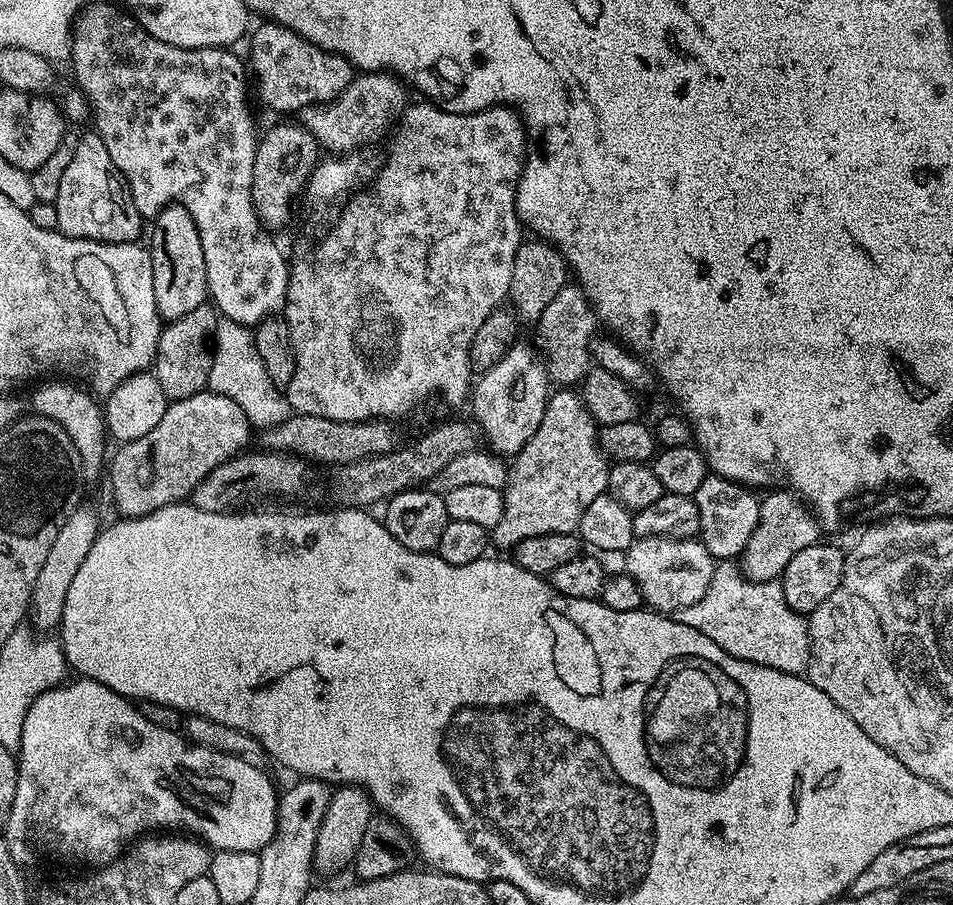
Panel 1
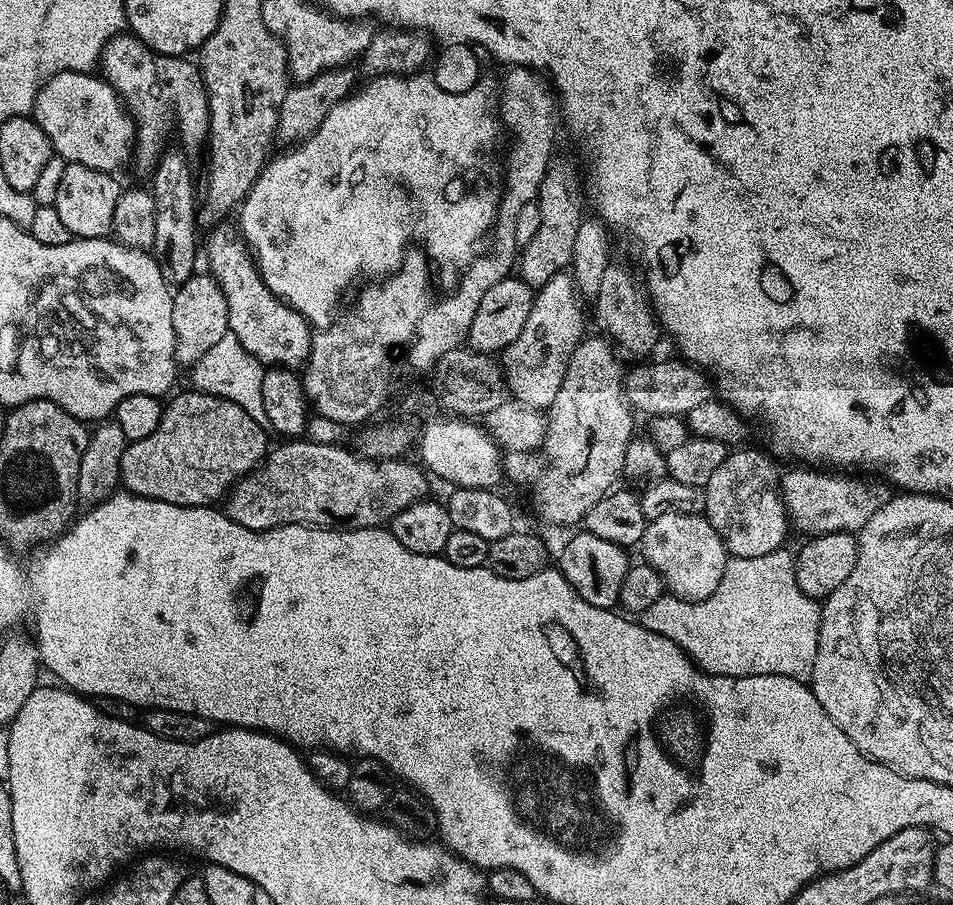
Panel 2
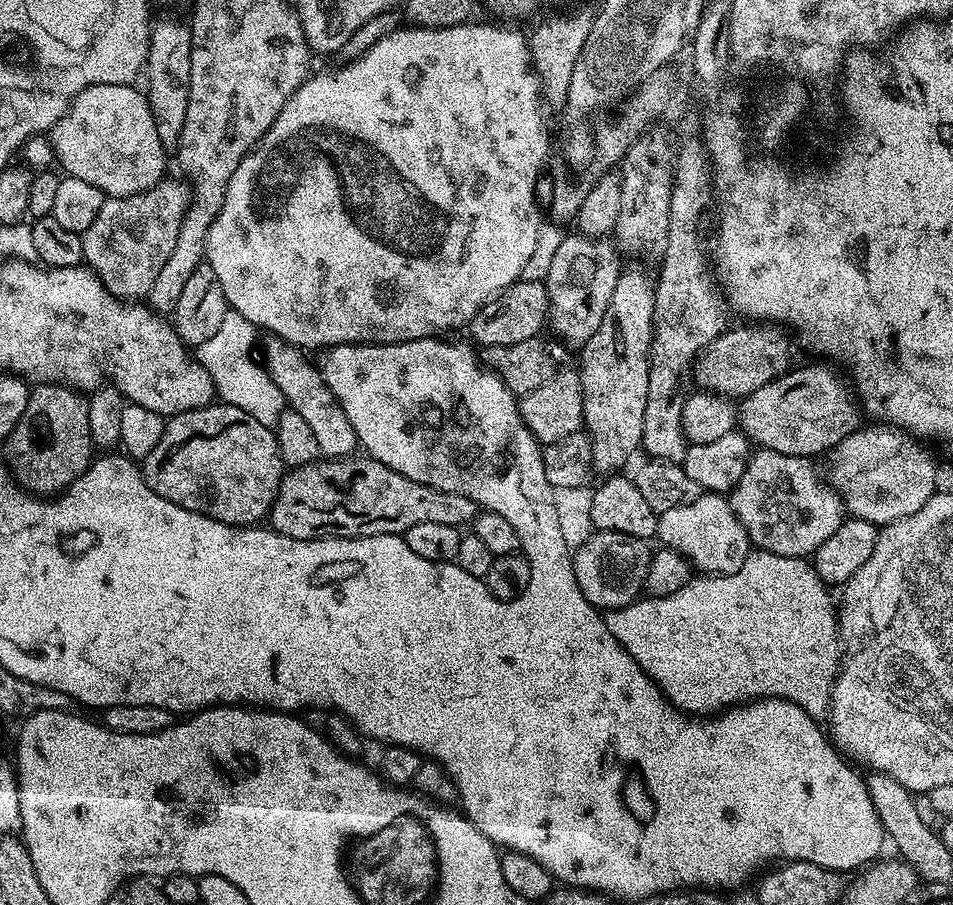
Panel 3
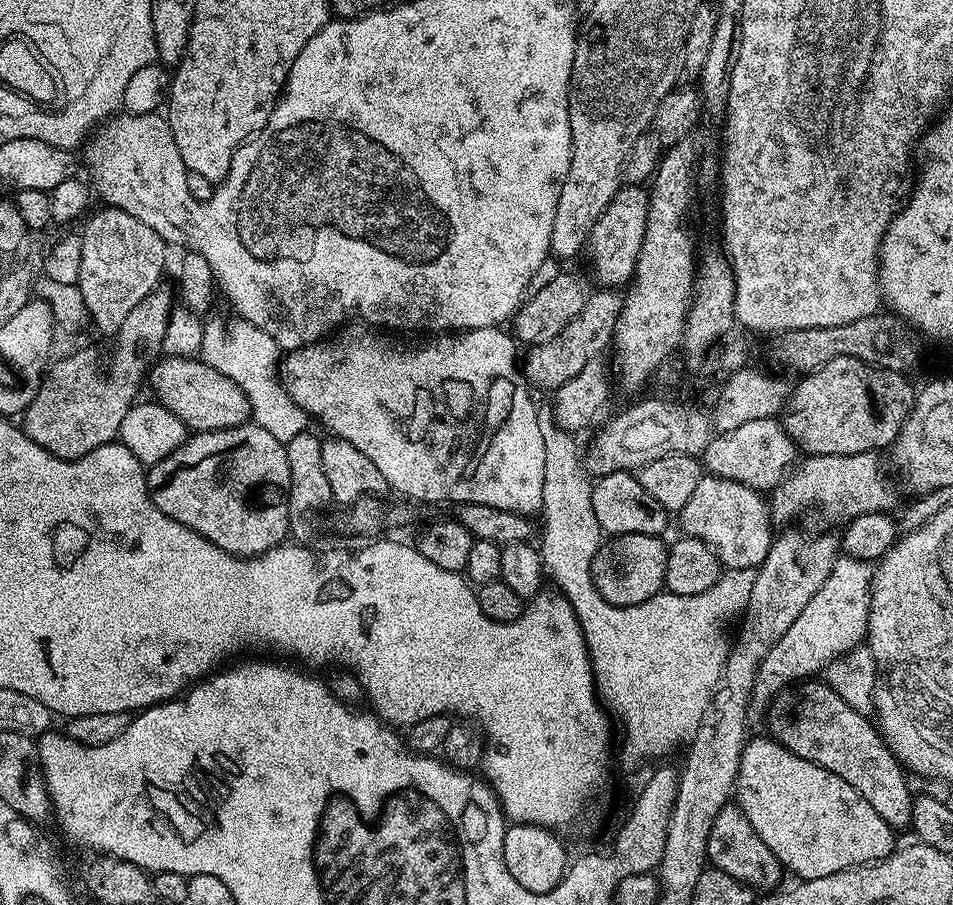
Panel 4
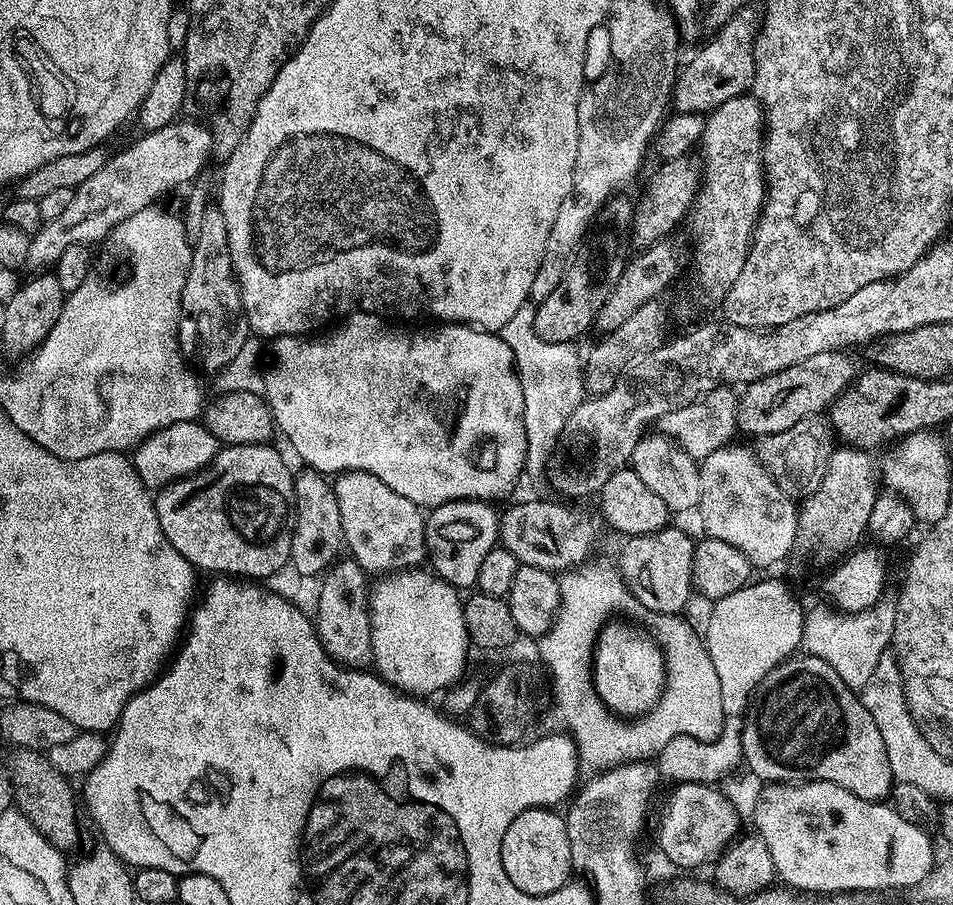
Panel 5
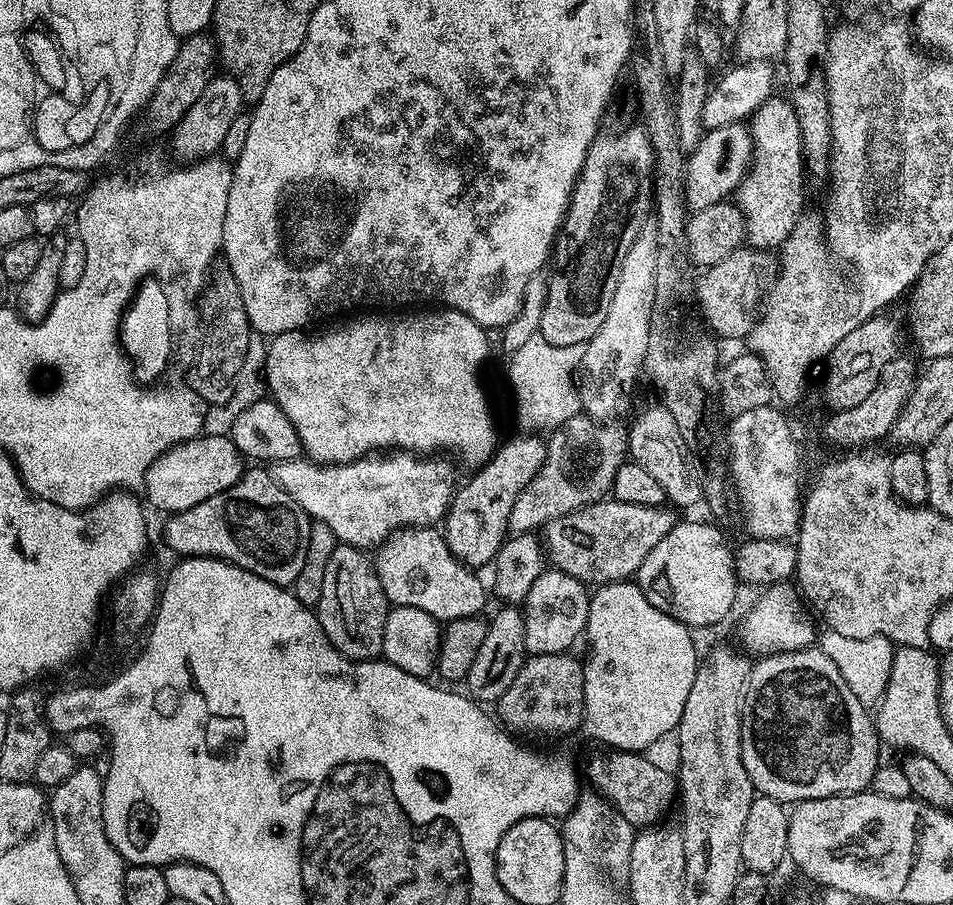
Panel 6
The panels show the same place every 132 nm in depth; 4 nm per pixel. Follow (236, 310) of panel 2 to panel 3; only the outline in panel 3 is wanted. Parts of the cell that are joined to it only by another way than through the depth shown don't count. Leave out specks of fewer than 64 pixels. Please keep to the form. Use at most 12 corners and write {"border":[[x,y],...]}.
{"border":[[269,335],[262,363],[321,457],[357,451],[350,418],[305,349]]}

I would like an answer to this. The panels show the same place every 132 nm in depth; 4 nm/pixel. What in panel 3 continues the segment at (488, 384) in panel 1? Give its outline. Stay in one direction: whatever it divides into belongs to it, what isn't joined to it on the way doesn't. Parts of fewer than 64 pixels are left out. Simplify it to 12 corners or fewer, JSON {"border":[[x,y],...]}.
{"border":[[565,235],[546,287],[568,344],[598,330],[622,271],[608,238]]}

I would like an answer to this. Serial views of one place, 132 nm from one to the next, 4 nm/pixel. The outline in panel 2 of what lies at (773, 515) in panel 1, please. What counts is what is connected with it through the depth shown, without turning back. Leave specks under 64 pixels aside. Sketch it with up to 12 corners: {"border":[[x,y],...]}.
{"border":[[792,466],[780,494],[811,538],[859,533],[887,483]]}

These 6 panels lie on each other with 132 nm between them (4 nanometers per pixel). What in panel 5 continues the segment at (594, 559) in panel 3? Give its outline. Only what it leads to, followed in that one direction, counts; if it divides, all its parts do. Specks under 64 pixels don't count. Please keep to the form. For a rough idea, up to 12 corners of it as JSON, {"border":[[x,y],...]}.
{"border":[[669,526],[627,541],[618,572],[648,608],[693,595],[696,544]]}

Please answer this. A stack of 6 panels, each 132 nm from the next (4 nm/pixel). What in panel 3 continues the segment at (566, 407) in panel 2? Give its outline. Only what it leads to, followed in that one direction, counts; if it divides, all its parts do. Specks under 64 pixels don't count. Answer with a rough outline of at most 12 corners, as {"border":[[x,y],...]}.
{"border":[[625,267],[579,349],[592,466],[641,451],[653,277]]}

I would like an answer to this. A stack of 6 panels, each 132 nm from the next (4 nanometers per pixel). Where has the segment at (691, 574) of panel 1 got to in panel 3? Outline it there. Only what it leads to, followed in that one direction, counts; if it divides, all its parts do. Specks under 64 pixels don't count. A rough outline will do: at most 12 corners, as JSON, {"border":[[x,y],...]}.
{"border":[[729,497],[659,513],[659,543],[700,574],[742,570],[750,545]]}

